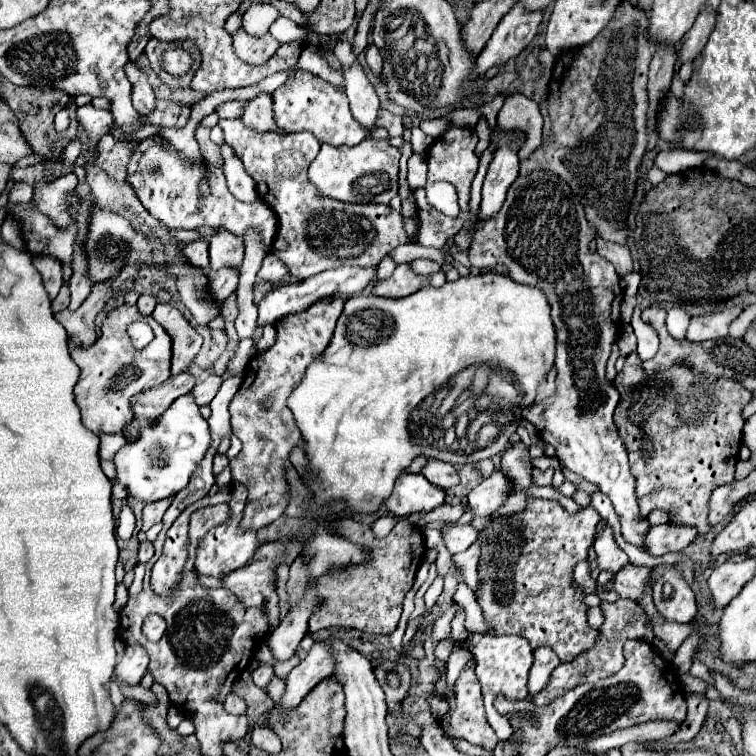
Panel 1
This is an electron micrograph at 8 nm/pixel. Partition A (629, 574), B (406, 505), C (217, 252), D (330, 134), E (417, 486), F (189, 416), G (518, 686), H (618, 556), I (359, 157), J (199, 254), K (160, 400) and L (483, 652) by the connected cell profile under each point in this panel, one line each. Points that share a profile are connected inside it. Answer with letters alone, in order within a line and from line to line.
A
B E
C
D
F
G L
H
I
J
K

